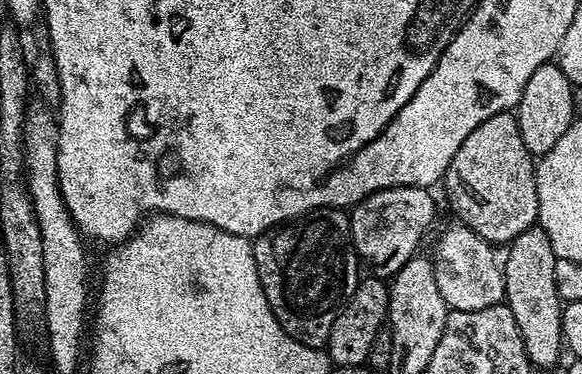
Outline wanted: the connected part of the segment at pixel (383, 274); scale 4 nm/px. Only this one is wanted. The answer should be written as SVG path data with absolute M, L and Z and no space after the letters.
M399 185L371 193L354 206L350 213L352 245L356 248L357 258L367 268L368 265L372 268L369 270L375 271L381 278L388 279L411 257L417 256L419 249L416 248L436 217L436 205L430 194L428 189Z

